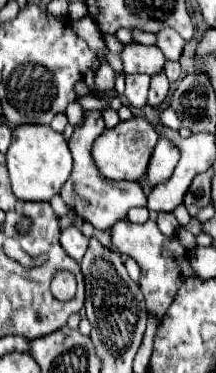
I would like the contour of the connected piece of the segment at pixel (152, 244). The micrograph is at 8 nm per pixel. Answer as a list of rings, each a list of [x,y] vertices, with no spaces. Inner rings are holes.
[[[126,219],[118,221],[112,227],[112,245],[122,255],[136,259],[136,263],[140,265],[138,285],[146,299],[146,311],[152,313],[156,317],[156,321],[162,321],[162,317],[168,311],[172,299],[176,297],[176,291],[180,289],[182,281],[186,281],[188,277],[196,277],[196,273],[190,269],[190,263],[188,263],[190,251],[186,251],[186,247],[178,241],[178,237],[162,235],[156,221],[146,221],[142,225],[130,223]]]

